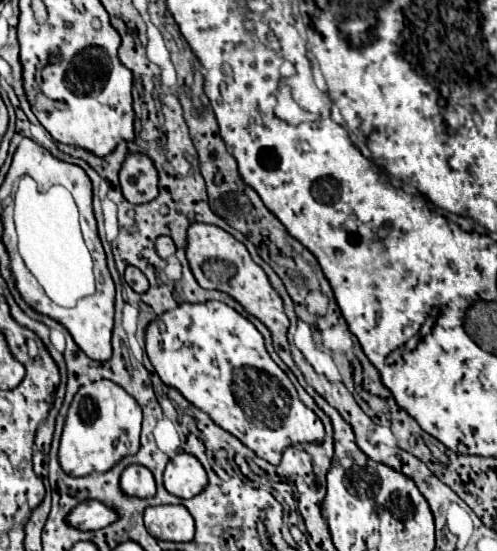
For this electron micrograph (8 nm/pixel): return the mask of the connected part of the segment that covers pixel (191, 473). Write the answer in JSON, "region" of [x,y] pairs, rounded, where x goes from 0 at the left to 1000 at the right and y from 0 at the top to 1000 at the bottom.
{"region":[[[376,820],[352,824],[328,860],[332,886],[360,904],[388,904],[416,882],[416,857],[408,842]]]}

